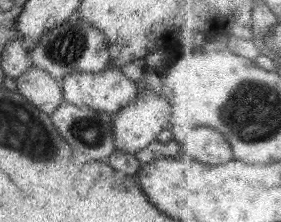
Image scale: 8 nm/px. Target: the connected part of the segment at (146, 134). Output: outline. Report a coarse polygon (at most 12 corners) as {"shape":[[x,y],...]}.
{"shape":[[154,92],[111,114],[115,150],[134,154],[172,127]]}

